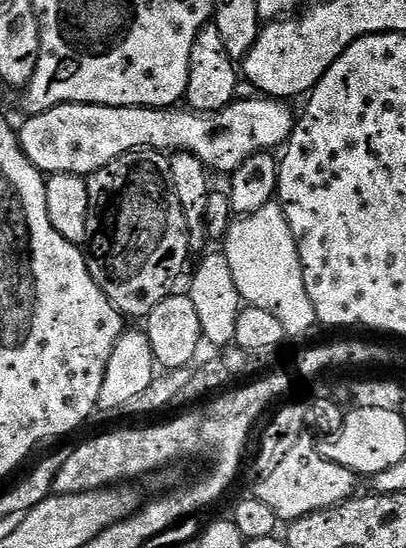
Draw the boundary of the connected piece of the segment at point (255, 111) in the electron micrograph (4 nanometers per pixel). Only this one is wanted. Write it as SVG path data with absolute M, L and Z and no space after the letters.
M255 96L259 98L247 98L242 100L236 100L231 103L230 106L226 106L223 110L217 110L214 112L192 112L187 108L164 108L162 110L154 110L153 108L145 108L144 106L122 106L121 108L113 108L112 106L87 106L84 102L66 102L60 106L54 106L49 108L45 112L40 114L32 114L26 120L27 123L23 127L18 127L17 133L19 136L19 146L23 149L23 155L27 157L37 169L43 171L44 175L50 176L52 174L78 174L80 176L90 176L95 174L101 168L105 168L105 164L109 164L117 156L125 156L130 150L144 149L144 150L158 150L160 152L182 152L185 154L195 154L207 165L208 171L214 172L215 170L219 174L225 174L225 176L231 176L235 173L235 170L241 168L243 164L250 157L263 151L274 151L274 146L282 147L290 138L292 130L295 128L296 119L291 118L291 114L282 106L279 102L266 102L266 97Z

